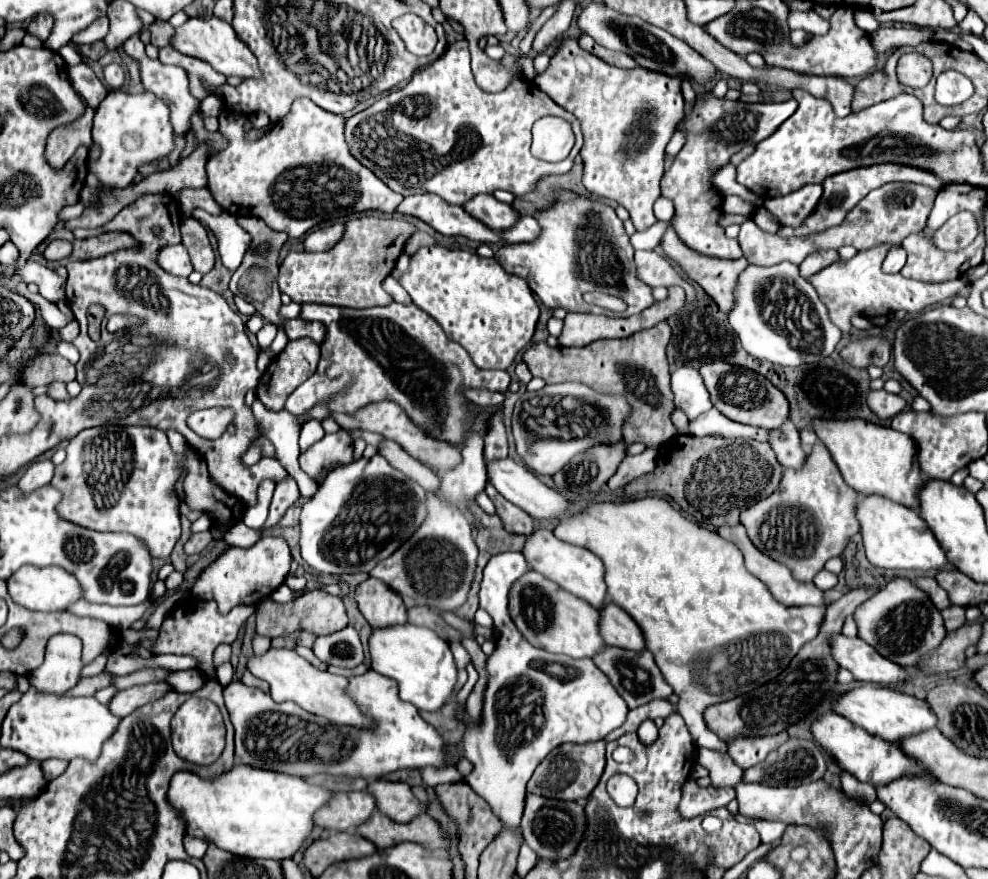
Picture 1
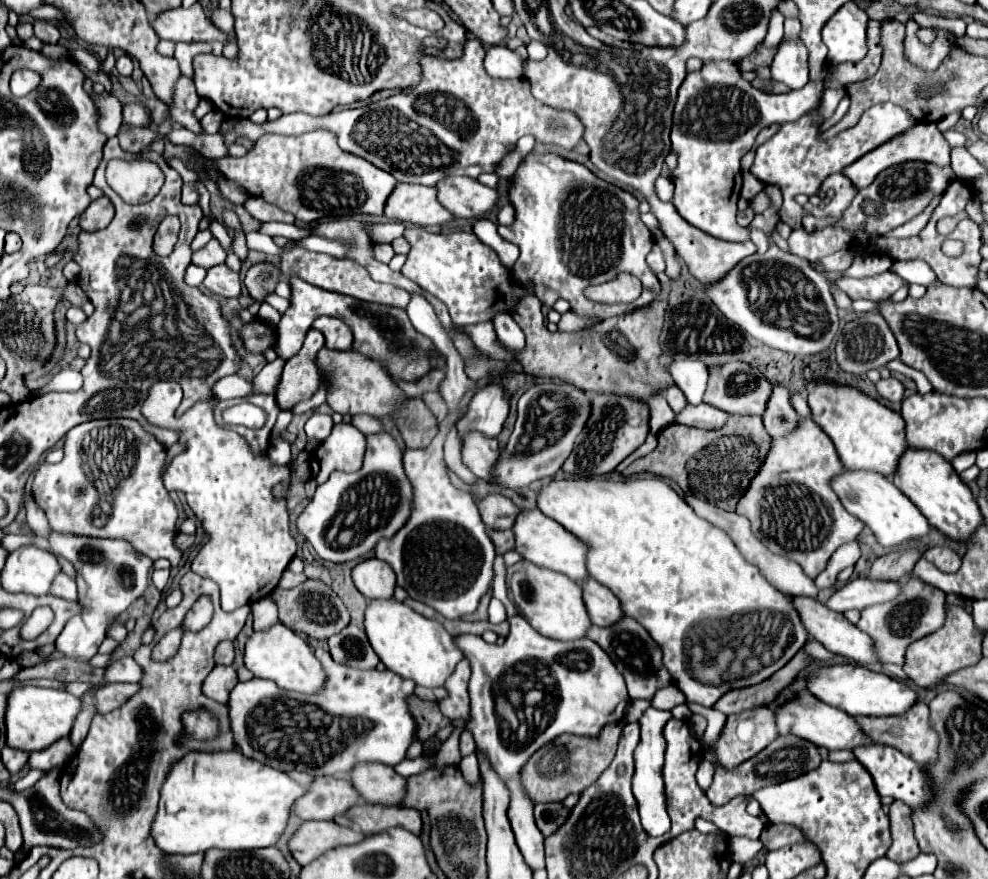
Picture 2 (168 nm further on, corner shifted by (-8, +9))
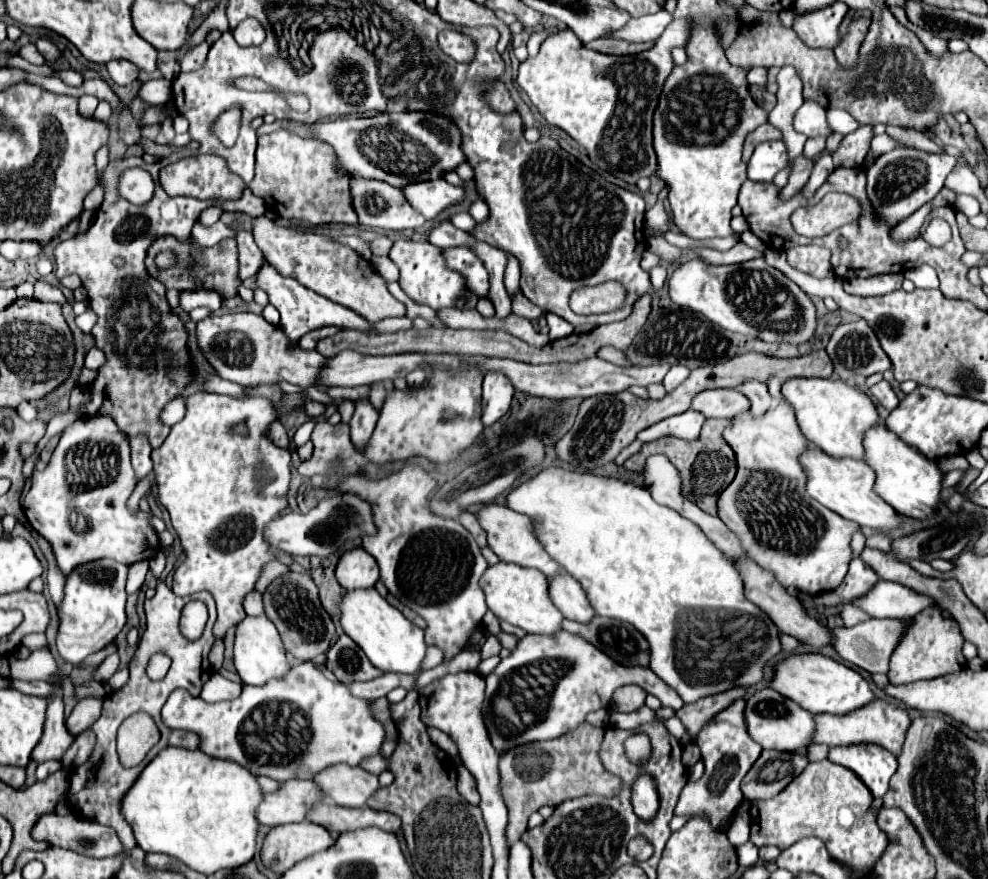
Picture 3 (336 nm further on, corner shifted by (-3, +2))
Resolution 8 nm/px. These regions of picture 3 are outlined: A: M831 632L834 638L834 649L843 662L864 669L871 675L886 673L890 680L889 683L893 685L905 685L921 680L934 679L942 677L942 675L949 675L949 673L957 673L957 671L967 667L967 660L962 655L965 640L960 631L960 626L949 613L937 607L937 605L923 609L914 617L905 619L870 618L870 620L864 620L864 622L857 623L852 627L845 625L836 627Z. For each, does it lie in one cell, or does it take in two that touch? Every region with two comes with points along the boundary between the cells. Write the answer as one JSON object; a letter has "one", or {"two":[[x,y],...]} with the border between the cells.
{"A":{"two":[[905,619],[904,631],[889,656],[887,674]]}}

